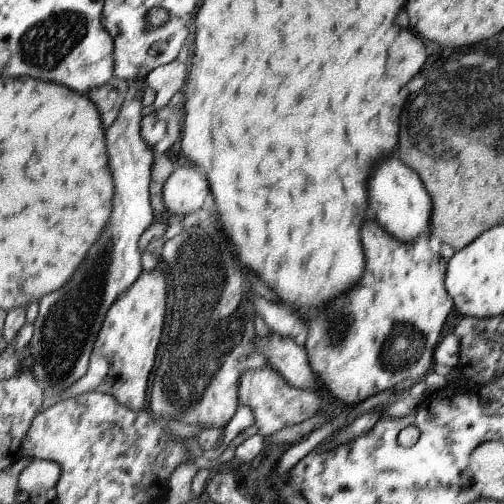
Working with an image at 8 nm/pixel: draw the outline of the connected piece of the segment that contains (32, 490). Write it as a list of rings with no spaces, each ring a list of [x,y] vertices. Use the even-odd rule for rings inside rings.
[[[30,459],[30,464],[20,472],[18,476],[18,488],[36,498],[40,494],[45,494],[56,486],[60,480],[62,468],[46,459]]]

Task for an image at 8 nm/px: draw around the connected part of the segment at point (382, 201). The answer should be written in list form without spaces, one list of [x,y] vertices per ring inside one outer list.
[[[386,158],[374,170],[374,186],[370,178],[370,210],[378,218],[378,224],[400,242],[414,242],[418,236],[430,236],[430,218],[433,202],[426,192],[418,173],[406,166],[399,158]]]

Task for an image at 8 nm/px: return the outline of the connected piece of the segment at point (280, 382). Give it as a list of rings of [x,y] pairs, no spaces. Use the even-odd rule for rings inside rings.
[[[264,366],[260,370],[246,370],[238,384],[238,406],[244,404],[252,408],[254,424],[258,427],[258,433],[263,437],[282,430],[286,424],[300,424],[319,412],[320,394],[292,388],[289,383],[284,382],[284,379],[284,376],[280,376],[279,372],[274,372],[270,366]]]

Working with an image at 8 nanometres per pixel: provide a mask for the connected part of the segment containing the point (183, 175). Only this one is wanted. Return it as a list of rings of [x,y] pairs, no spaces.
[[[180,164],[164,183],[162,200],[166,210],[181,219],[200,210],[211,189],[200,168]]]

